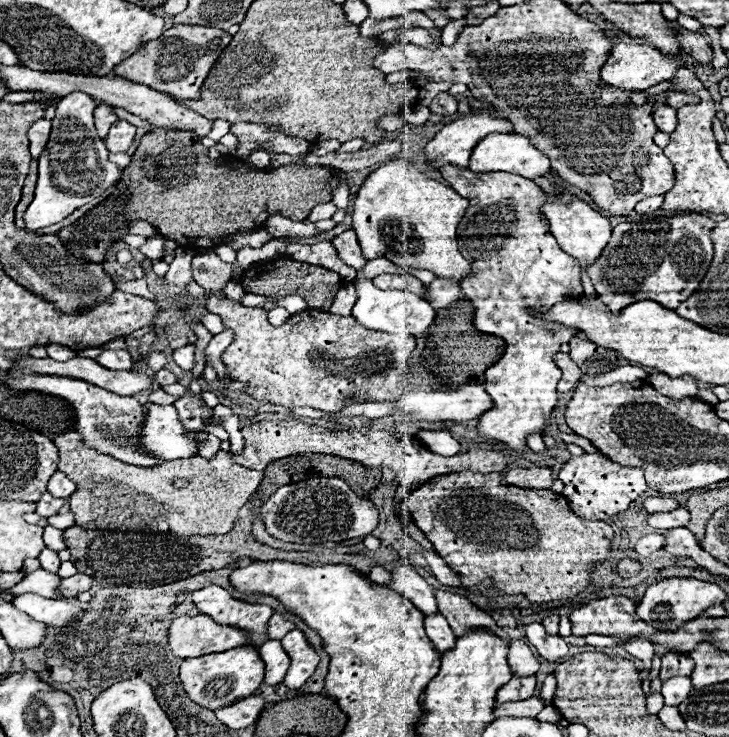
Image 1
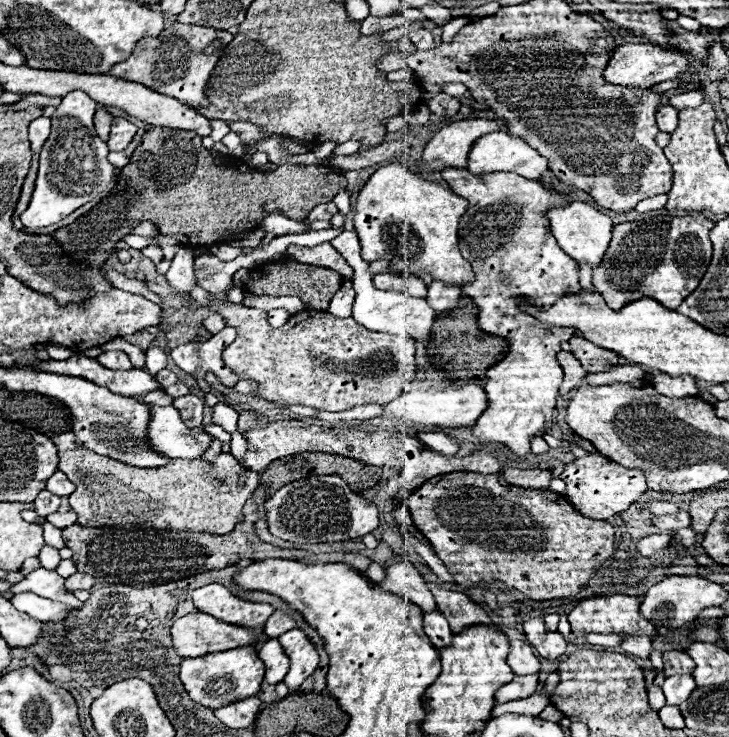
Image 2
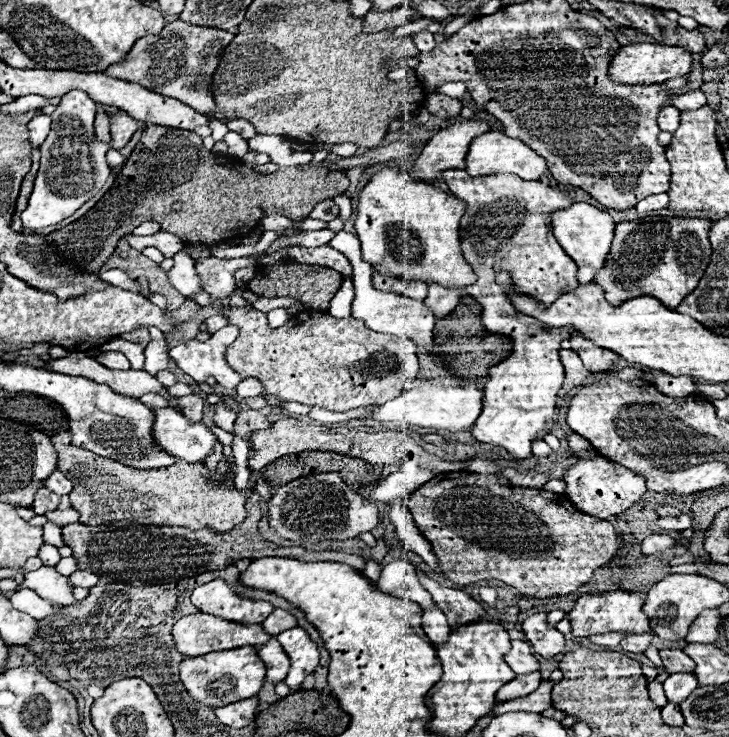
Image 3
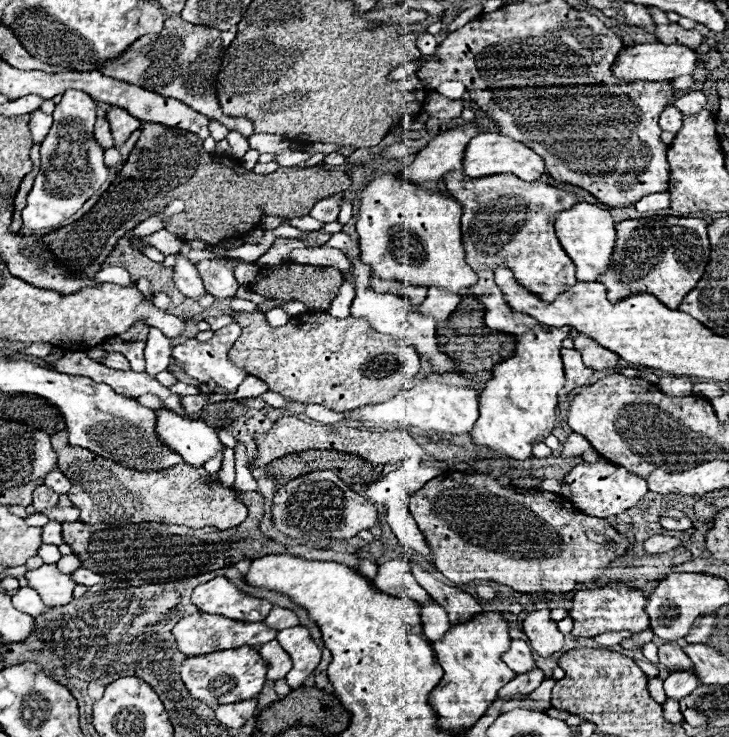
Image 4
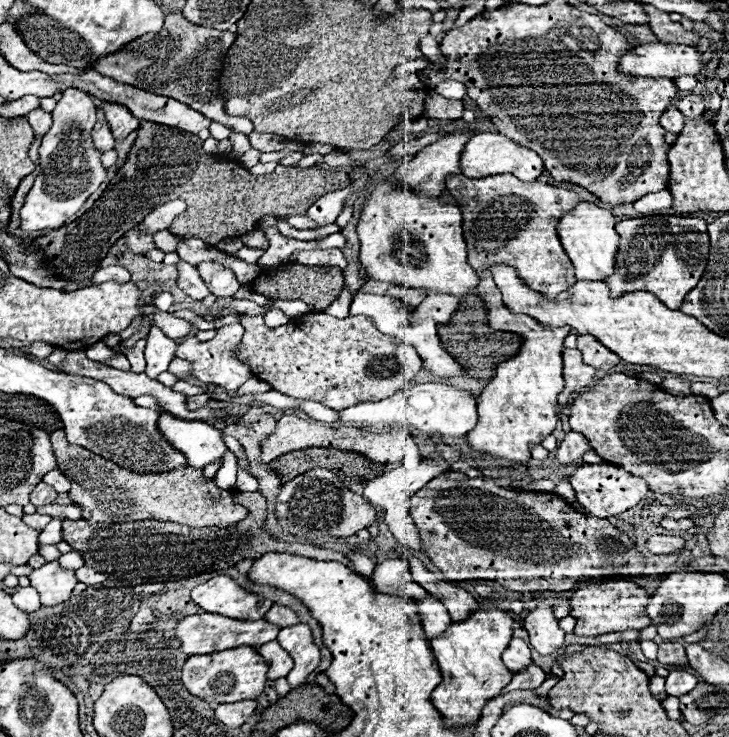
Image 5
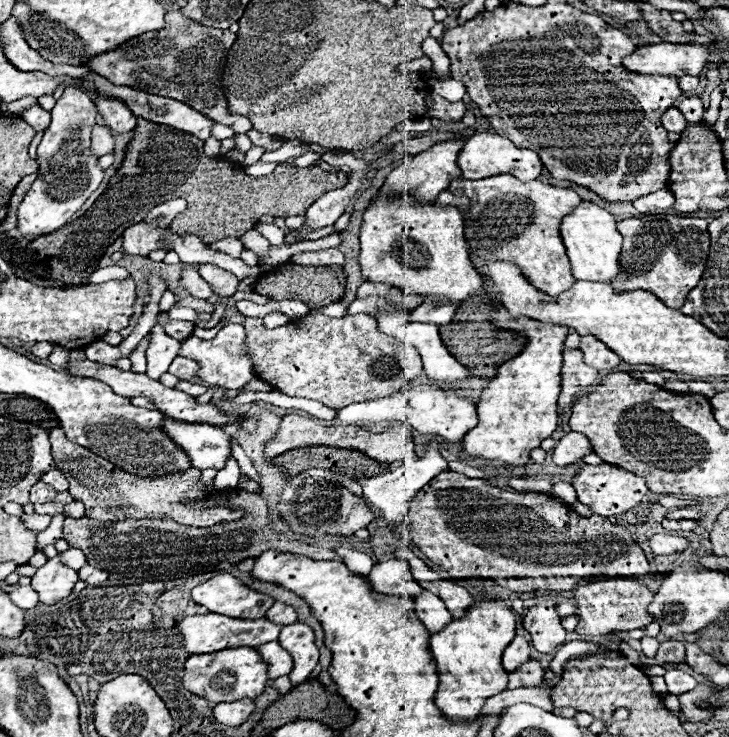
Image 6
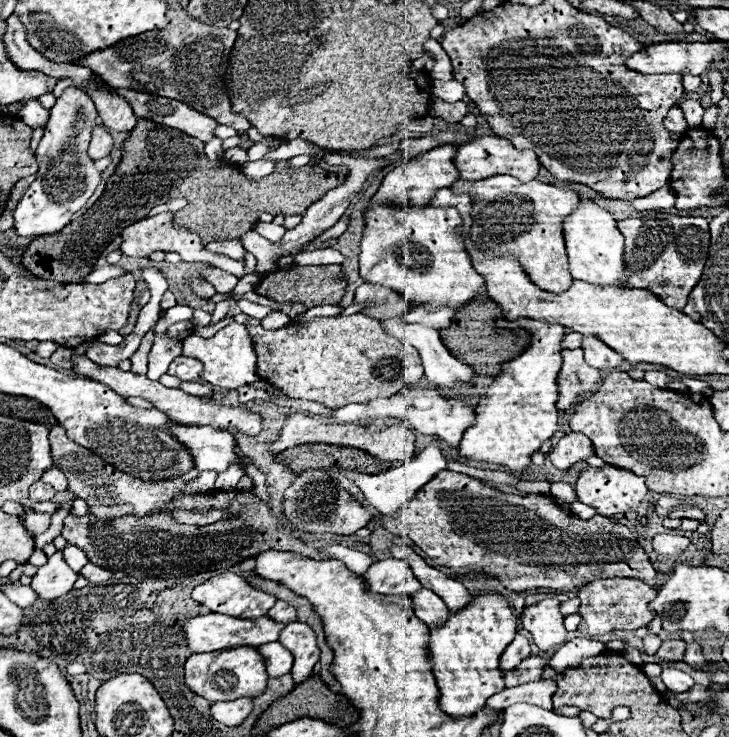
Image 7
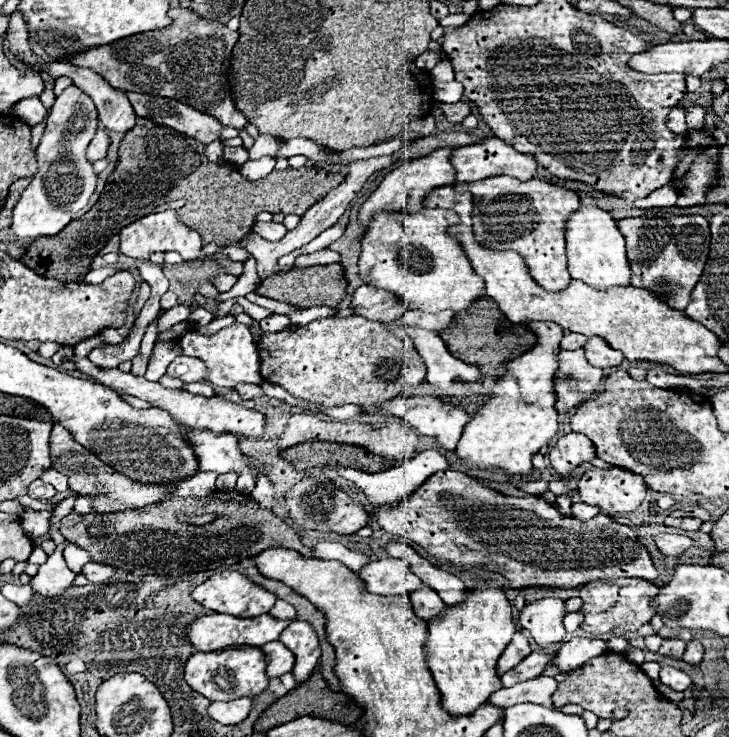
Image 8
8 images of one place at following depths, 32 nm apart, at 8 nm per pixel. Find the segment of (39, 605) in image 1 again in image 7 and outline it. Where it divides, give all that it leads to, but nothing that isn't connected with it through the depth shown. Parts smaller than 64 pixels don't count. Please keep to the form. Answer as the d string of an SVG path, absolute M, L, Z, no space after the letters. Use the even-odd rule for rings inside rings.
M6 584L2 591L12 602L25 603L26 606L30 606L37 599L37 594L30 585Z

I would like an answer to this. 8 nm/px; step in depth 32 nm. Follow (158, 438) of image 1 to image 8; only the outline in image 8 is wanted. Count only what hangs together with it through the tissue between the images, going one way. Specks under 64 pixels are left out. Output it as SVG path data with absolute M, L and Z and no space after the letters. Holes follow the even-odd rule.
M190 430L190 444L194 444L194 450L198 452L198 460L204 472L238 474L236 492L250 494L256 486L256 476L268 474L272 468L244 454L240 450L238 438L232 434L212 434L204 430Z

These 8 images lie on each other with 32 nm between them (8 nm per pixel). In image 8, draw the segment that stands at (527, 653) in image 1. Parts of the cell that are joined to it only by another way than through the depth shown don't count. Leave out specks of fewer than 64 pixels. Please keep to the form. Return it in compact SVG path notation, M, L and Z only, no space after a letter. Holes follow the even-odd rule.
M516 632L514 634L514 638L512 638L512 642L504 648L504 652L502 652L502 656L498 658L498 666L496 666L496 672L502 676L504 672L508 672L510 668L514 668L514 666L518 666L528 654L530 654L532 650L530 650L530 646L528 646L528 640L526 640L526 636L522 634L522 632Z

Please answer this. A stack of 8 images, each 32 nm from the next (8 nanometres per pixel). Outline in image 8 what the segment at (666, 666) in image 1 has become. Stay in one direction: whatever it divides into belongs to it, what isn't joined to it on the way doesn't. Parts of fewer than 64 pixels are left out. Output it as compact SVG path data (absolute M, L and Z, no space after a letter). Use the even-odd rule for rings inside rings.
M664 640L658 652L674 656L674 658L680 658L684 654L684 646L686 646L686 642L682 642L682 640Z

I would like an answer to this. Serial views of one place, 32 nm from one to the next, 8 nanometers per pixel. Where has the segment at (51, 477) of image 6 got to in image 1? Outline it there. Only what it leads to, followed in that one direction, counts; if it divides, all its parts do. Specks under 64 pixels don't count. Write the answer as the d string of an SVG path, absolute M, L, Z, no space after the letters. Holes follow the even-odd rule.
M56 472L50 480L48 480L48 492L56 498L68 498L76 492L76 484L62 472Z

